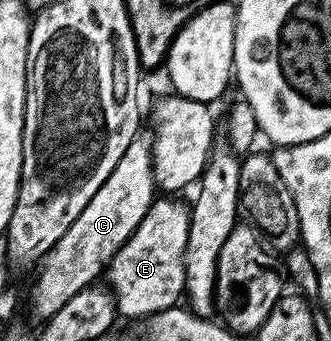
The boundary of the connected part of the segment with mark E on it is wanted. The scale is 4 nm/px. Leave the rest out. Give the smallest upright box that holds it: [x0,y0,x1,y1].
[107,195,190,319]

